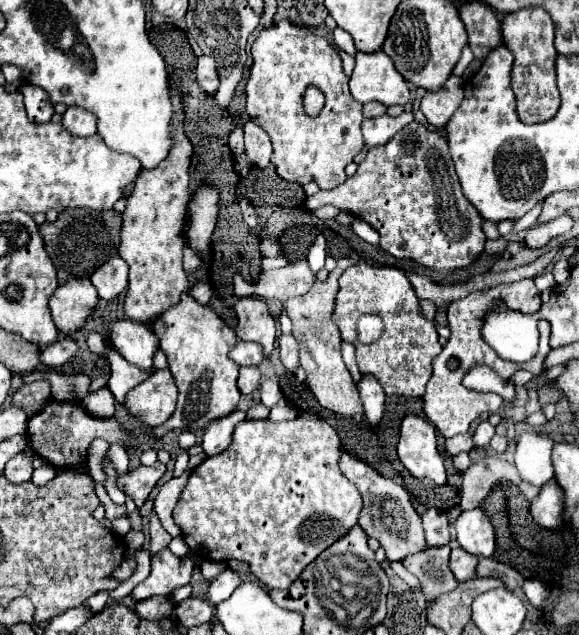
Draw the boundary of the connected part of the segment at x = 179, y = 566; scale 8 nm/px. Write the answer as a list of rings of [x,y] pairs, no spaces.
[[[168,548],[160,550],[158,554],[152,556],[150,576],[144,582],[140,582],[130,596],[136,602],[152,596],[170,596],[172,590],[190,582],[192,570],[194,562],[188,556],[176,558]]]

